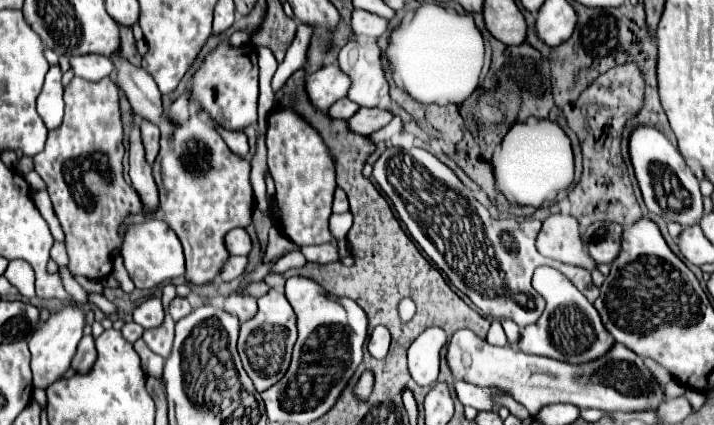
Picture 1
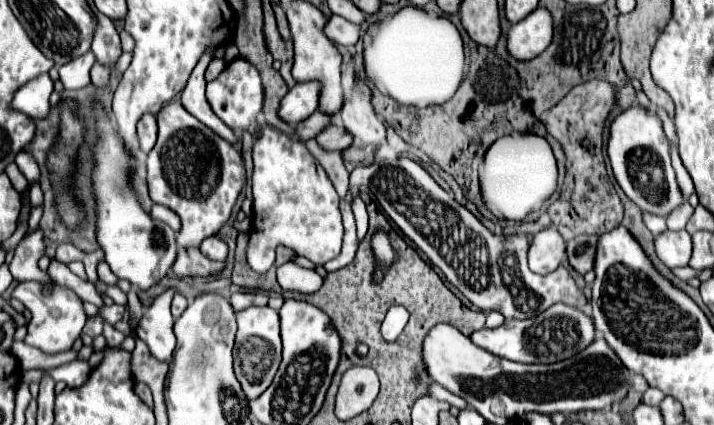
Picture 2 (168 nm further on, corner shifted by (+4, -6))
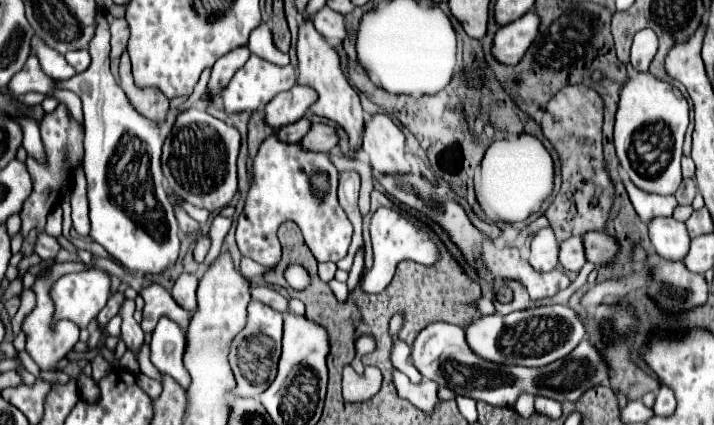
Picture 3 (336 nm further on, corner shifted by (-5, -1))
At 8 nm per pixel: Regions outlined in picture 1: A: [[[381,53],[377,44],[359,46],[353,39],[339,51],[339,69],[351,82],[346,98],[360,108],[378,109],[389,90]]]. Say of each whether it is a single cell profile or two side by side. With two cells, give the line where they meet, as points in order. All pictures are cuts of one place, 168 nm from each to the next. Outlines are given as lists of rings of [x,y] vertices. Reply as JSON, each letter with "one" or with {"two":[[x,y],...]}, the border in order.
{"A":"one"}

